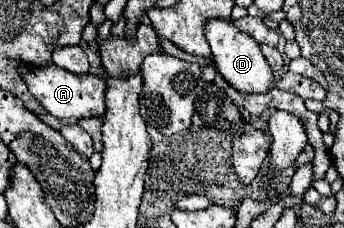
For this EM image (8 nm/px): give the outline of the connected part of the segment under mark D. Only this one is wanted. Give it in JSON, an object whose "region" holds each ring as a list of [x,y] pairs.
{"region":[[[212,18],[204,24],[204,36],[212,48],[216,68],[224,76],[228,84],[232,84],[236,90],[242,94],[252,94],[252,92],[268,92],[274,80],[272,68],[268,68],[268,62],[264,60],[264,54],[260,52],[260,46],[244,32],[240,32],[232,20],[224,18]]]}

